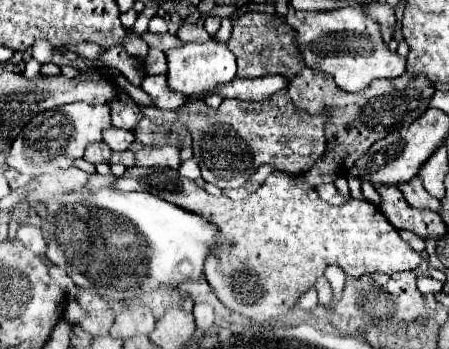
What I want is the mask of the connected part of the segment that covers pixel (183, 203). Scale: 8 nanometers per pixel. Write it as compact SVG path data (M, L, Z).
M126 168L126 172L116 180L114 184L120 192L150 192L156 194L162 200L168 200L174 206L180 206L182 210L188 210L192 214L198 214L206 218L210 224L218 228L218 244L208 254L204 262L204 278L212 286L218 300L228 306L230 310L244 314L252 322L266 322L272 318L278 318L286 314L300 294L304 294L308 288L316 284L320 276L324 276L324 270L332 264L340 266L348 276L362 276L372 272L416 272L422 258L418 252L414 252L398 234L398 230L384 218L378 206L366 200L350 200L344 206L332 206L326 200L322 200L316 192L316 188L310 182L304 182L302 178L292 178L284 172L270 172L266 182L252 192L250 196L242 200L230 200L226 196L212 196L204 188L200 188L194 180L188 180L178 174L178 170L168 168Z

